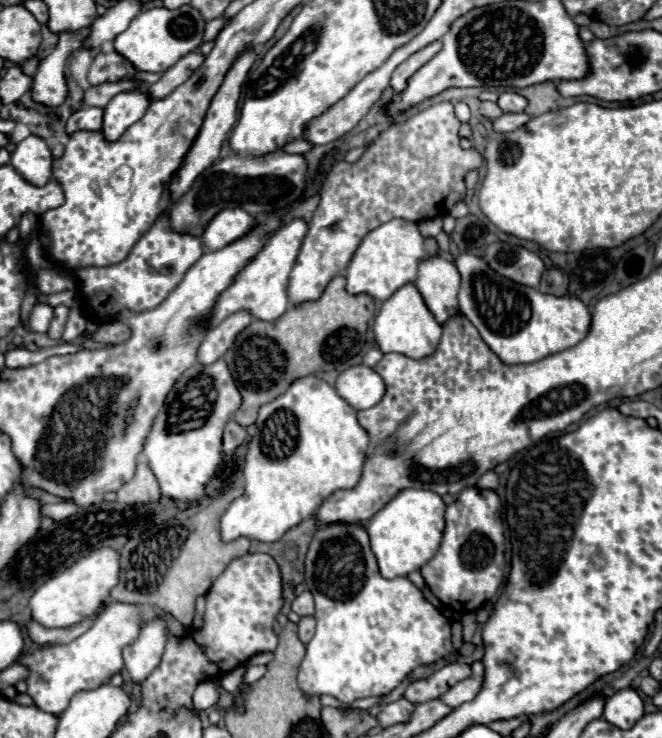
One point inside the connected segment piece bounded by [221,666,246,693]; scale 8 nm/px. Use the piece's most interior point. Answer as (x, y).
(232, 680)

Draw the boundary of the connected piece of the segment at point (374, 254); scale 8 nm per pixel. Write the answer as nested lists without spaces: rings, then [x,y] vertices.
[[[400,218],[388,220],[368,232],[354,252],[350,264],[346,266],[346,292],[348,294],[368,294],[374,300],[388,300],[396,288],[414,282],[418,272],[418,262],[436,254],[438,242],[434,238],[420,236],[420,230],[414,222],[406,222]]]

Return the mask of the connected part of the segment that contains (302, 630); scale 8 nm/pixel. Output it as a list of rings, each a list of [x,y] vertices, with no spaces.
[[[306,616],[306,618],[300,618],[298,622],[298,638],[308,644],[308,640],[312,640],[314,636],[314,626],[316,626],[316,620],[312,616]]]

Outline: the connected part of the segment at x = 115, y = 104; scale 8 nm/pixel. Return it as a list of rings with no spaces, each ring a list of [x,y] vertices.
[[[136,88],[136,92],[116,94],[104,108],[104,134],[108,140],[118,140],[128,126],[144,116],[150,106],[150,96],[146,90]]]

